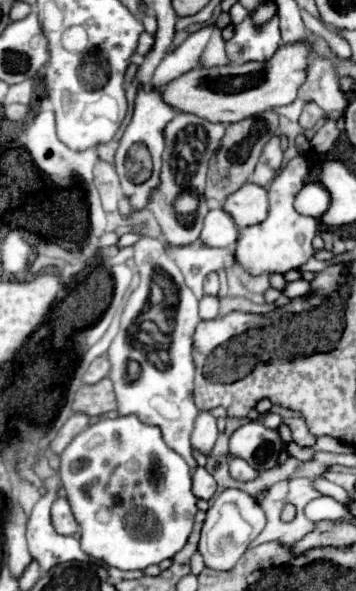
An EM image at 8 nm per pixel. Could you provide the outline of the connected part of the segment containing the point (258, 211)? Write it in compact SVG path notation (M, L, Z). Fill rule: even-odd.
M244 183L236 193L232 193L222 207L238 227L248 227L262 223L268 213L266 189L254 183Z

